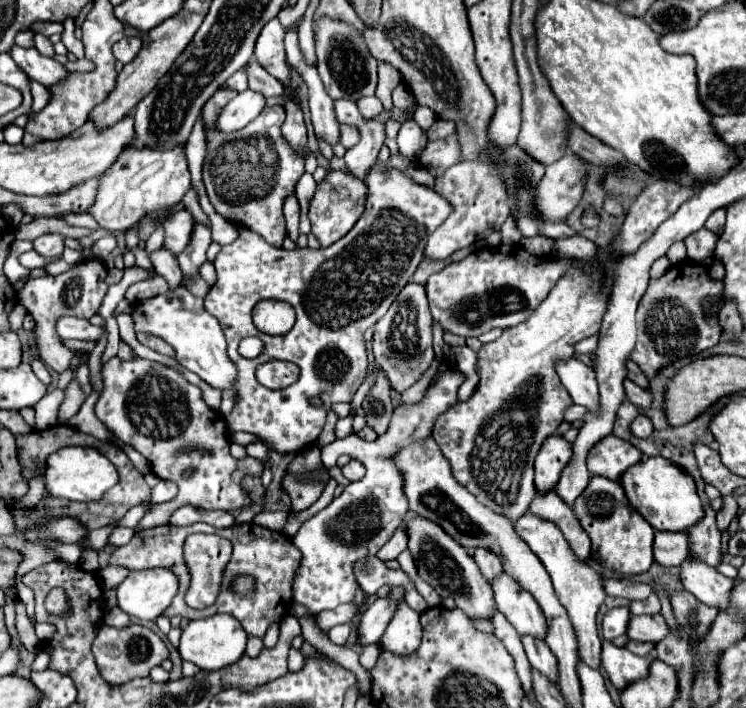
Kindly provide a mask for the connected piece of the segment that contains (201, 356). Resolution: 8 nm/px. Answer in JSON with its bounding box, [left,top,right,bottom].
[131,286,237,414]

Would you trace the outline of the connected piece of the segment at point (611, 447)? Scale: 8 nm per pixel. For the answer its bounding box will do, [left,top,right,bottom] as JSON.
[589,436,643,480]

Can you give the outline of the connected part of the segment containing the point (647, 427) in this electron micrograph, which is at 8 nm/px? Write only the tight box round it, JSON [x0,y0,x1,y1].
[631,416,653,438]

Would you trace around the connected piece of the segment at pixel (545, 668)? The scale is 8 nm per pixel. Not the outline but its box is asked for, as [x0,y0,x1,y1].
[521,636,557,678]

